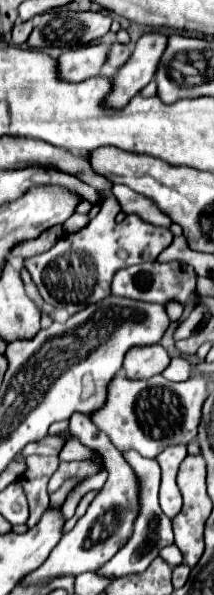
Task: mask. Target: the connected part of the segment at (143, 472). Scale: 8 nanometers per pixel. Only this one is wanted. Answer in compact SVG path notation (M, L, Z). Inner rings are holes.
M133 449L125 453L125 461L133 467L135 475L139 477L139 485L141 485L141 509L139 509L139 517L135 521L135 529L133 529L133 537L127 541L127 545L123 549L119 549L115 553L115 557L111 561L107 561L107 565L103 565L103 569L97 569L99 577L123 577L129 573L137 573L139 569L147 569L149 563L159 555L159 551L163 547L173 544L173 529L171 529L171 519L167 515L163 515L161 507L159 507L159 465L155 459L145 459L139 453L135 453Z

